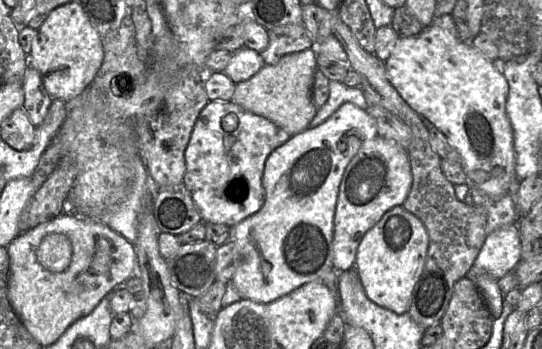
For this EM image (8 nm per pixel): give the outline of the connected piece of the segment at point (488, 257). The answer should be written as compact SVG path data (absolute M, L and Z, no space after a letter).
M511 224L491 232L466 277L473 282L480 275L490 275L496 280L513 271L521 260L519 227Z

